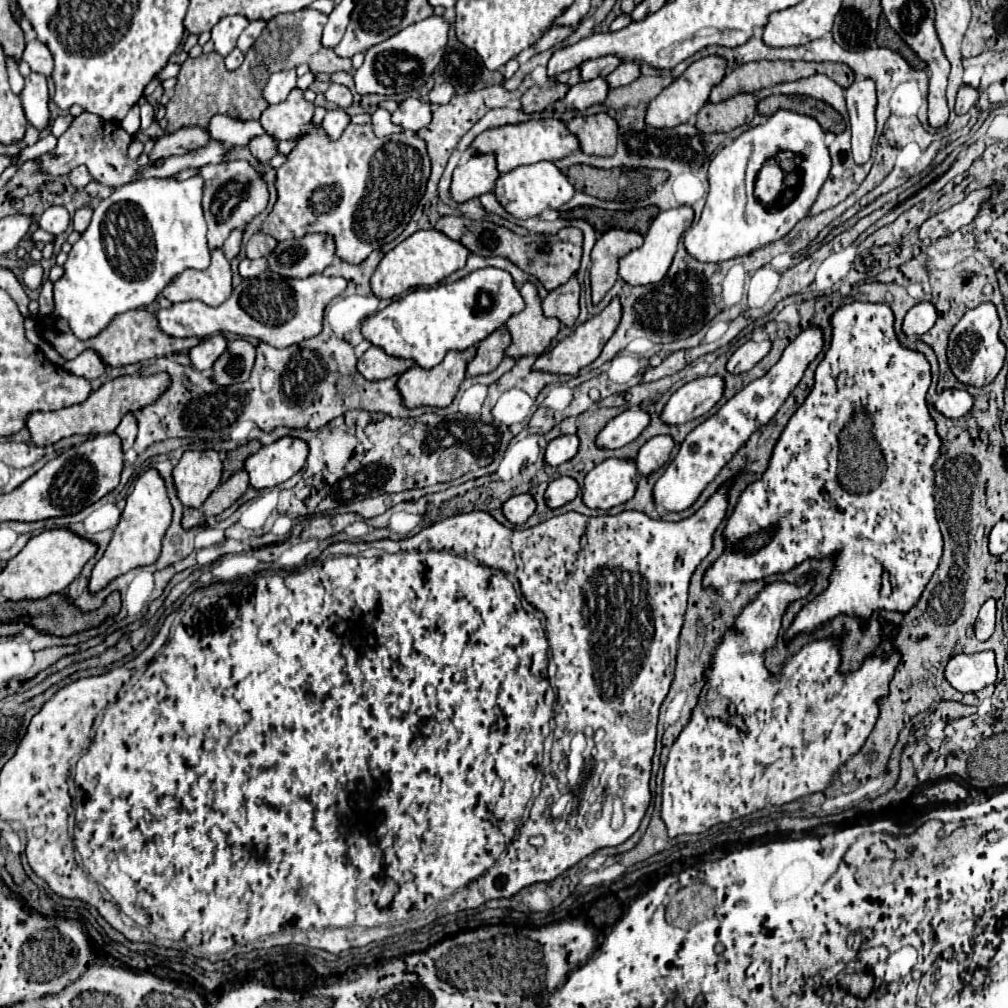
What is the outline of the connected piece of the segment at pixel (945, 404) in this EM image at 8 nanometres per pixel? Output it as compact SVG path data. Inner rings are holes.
M944 390L940 398L934 402L936 410L948 418L966 416L972 410L972 404L974 404L974 398L966 390Z

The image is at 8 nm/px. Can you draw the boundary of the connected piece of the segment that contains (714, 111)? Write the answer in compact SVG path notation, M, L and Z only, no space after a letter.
M740 94L718 104L706 104L696 114L696 126L702 132L730 132L742 124L750 124L756 114L752 94Z

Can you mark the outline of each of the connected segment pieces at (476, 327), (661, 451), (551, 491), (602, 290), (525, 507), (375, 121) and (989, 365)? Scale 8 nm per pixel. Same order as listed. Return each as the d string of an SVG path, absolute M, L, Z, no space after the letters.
M480 268L452 284L438 284L408 292L404 298L390 302L384 310L366 318L362 324L364 338L396 358L414 360L420 368L430 370L442 362L450 350L466 350L500 328L510 316L524 310L524 300L514 286L512 276L500 268Z
M654 436L652 440L648 440L640 448L640 452L636 456L638 472L646 476L646 474L650 474L654 470L660 470L668 462L672 450L674 450L672 436Z
M560 476L548 484L546 504L550 508L560 508L578 496L578 482L570 476Z
M612 228L600 236L600 240L592 248L592 266L590 266L590 282L592 282L592 302L598 304L606 292L614 286L618 278L618 262L630 250L642 246L642 236L632 230Z
M518 494L518 496L512 496L502 508L504 508L504 516L512 524L522 526L534 514L536 500L530 494Z
M378 108L374 114L372 114L372 126L374 126L374 134L376 136L388 136L388 134L394 134L394 132L400 132L402 128L400 126L394 126L392 120L390 120L390 112Z
M992 302L968 310L960 318L960 322L952 328L948 342L948 364L960 382L972 386L984 386L996 378L1006 356L1006 346L1000 340L998 332L1000 332L1000 318Z

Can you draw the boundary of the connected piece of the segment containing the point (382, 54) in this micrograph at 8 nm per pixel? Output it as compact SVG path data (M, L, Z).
M430 16L422 22L414 22L408 28L400 30L392 38L372 46L366 52L364 64L354 72L354 82L358 94L402 94L408 88L418 90L426 84L426 78L432 76L434 68L440 64L446 42L448 42L450 22L444 16Z

